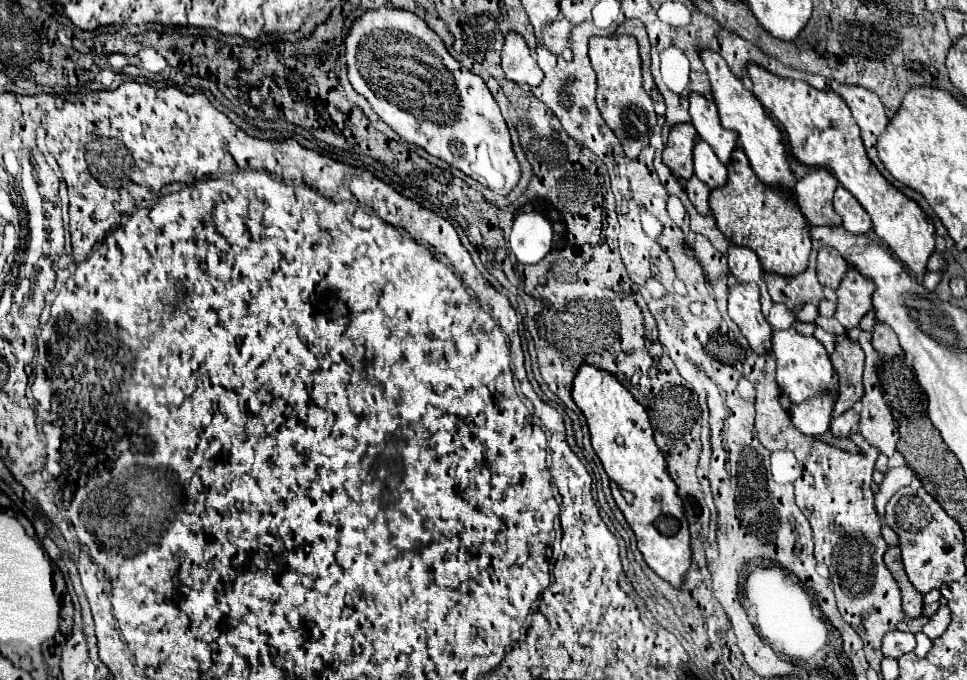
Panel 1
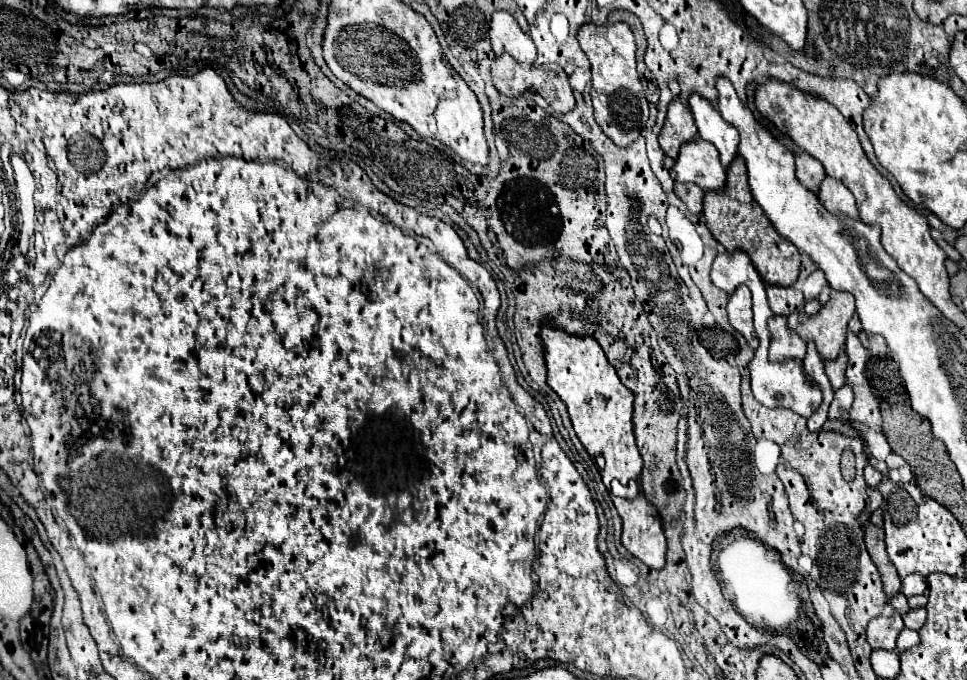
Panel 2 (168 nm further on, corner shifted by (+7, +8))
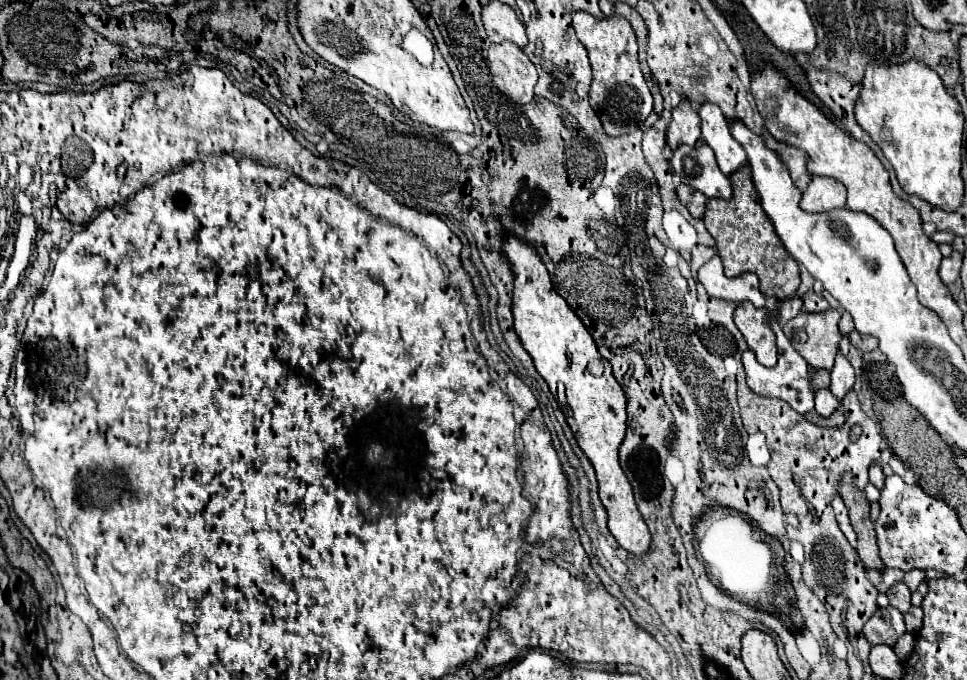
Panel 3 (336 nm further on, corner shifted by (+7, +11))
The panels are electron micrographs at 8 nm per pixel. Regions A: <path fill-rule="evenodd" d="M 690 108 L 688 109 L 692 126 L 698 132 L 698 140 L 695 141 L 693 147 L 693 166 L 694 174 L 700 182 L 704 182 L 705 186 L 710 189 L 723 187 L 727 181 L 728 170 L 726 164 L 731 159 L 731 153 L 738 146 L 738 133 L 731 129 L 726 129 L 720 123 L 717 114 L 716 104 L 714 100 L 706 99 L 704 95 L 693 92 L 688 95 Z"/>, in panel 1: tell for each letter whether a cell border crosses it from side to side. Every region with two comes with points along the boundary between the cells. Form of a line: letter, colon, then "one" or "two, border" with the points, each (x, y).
A: two, border (698, 138), (700, 137), (713, 150), (717, 158), (725, 164)

